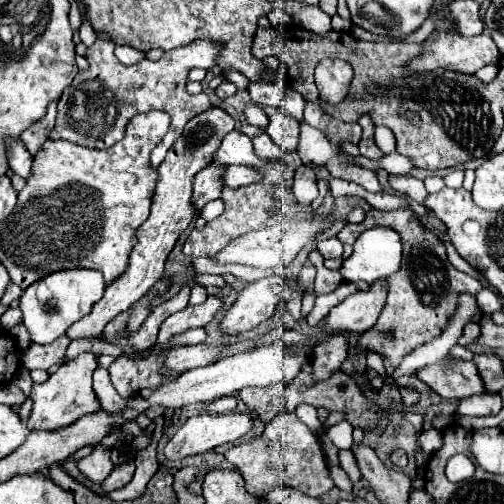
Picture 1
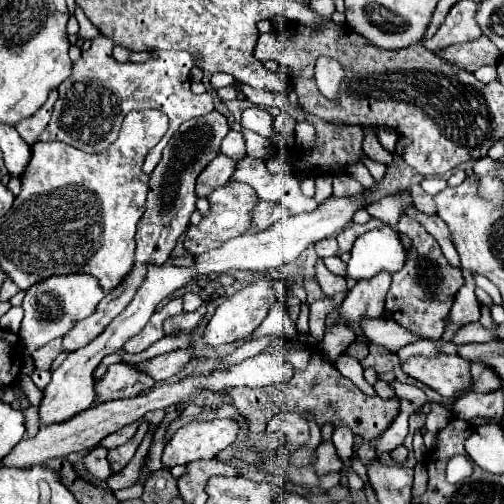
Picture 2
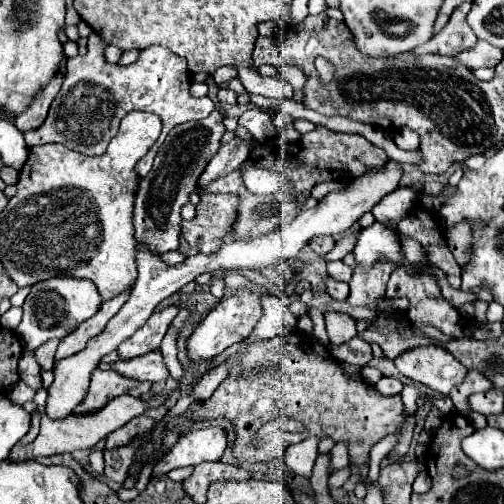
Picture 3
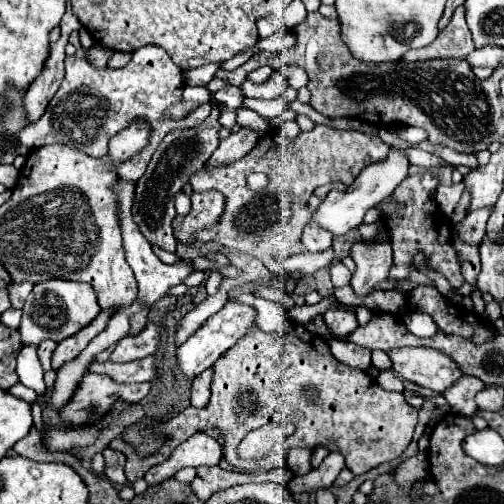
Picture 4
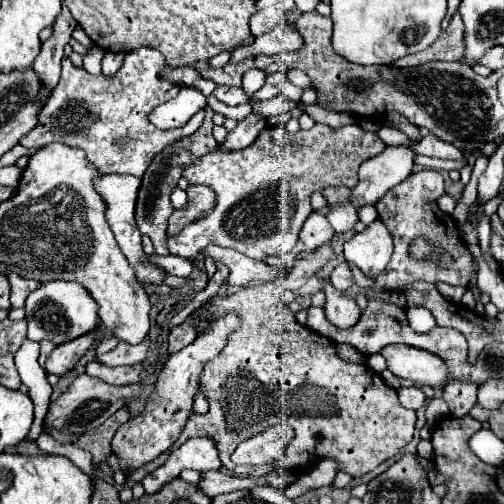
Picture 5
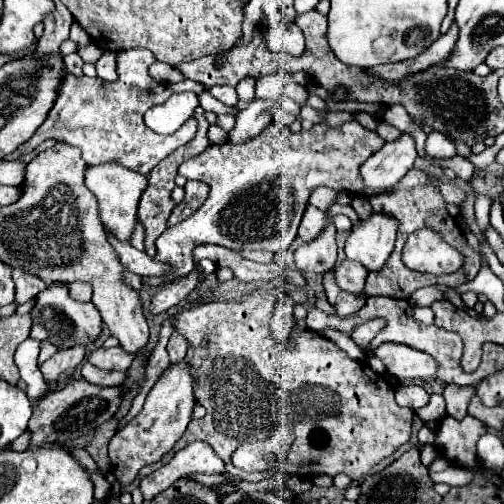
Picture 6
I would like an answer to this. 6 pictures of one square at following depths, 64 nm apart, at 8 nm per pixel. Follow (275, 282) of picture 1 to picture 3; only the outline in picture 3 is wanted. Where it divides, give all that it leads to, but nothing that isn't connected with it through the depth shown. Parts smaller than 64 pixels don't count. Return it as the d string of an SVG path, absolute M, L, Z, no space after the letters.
M238 290L236 294L224 298L194 330L194 334L188 338L186 342L186 352L190 362L200 364L206 360L212 360L214 356L218 356L222 350L242 342L244 338L248 338L256 326L256 322L262 316L262 308L260 308L260 294L250 292L250 290Z

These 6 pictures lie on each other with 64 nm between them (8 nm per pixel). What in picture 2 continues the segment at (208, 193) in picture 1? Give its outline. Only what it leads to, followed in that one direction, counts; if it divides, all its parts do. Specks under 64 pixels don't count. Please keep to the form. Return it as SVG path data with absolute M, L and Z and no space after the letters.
M218 154L210 164L208 168L198 176L196 180L196 194L198 196L208 196L208 192L224 186L228 182L228 178L234 174L234 168L236 168L236 160L234 158L228 158L226 154Z

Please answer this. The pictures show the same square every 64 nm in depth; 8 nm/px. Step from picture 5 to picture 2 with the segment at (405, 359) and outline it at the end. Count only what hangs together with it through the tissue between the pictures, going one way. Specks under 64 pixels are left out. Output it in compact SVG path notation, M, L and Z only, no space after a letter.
M436 354L434 358L414 356L406 362L400 362L402 370L422 384L430 386L444 398L454 398L456 392L468 392L472 378L470 378L470 364L460 360L460 356Z

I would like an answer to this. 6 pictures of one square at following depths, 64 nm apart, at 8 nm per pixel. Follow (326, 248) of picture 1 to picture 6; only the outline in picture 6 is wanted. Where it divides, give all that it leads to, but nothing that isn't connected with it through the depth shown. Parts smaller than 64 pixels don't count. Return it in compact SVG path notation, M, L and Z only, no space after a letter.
M312 204L306 206L304 210L304 216L302 216L302 222L300 222L300 228L298 228L298 236L308 242L308 240L314 240L318 236L320 230L324 230L324 224L326 224L326 216L322 210L314 208Z

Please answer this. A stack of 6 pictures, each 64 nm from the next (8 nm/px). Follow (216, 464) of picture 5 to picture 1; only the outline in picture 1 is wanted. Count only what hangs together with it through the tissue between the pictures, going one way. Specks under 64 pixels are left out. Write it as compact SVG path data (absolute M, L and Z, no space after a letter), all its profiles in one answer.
M198 414L186 420L186 424L170 438L164 448L168 460L182 460L194 454L204 454L216 446L228 444L244 436L252 428L248 414Z

